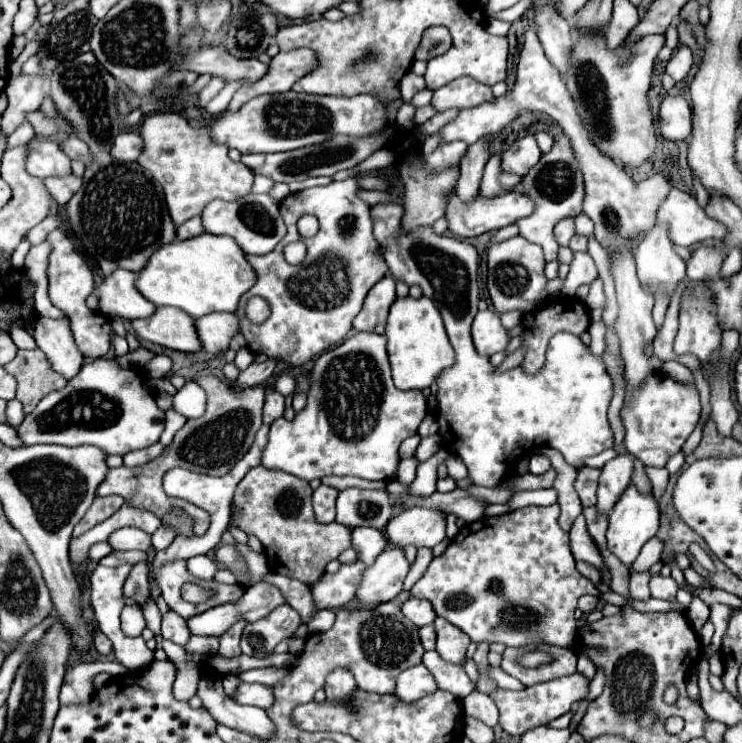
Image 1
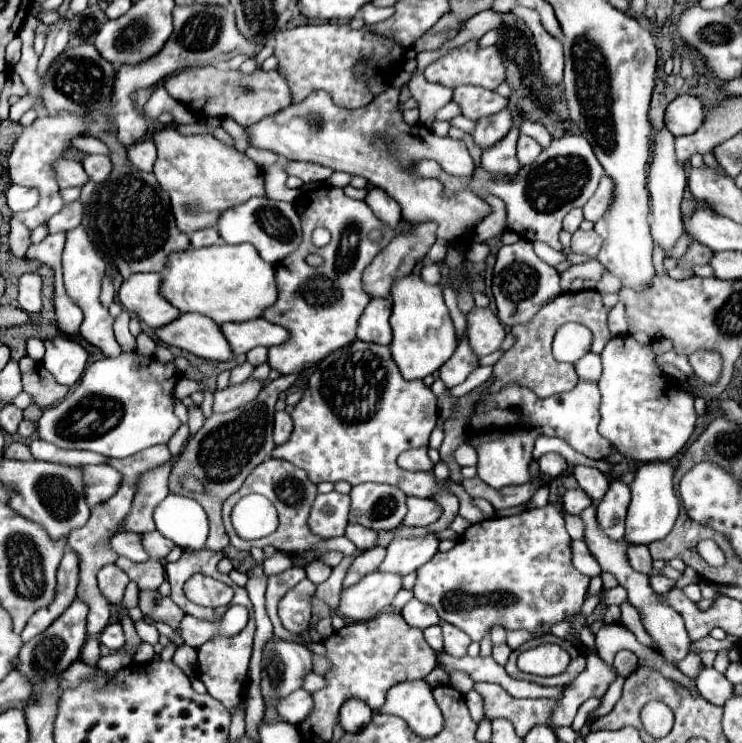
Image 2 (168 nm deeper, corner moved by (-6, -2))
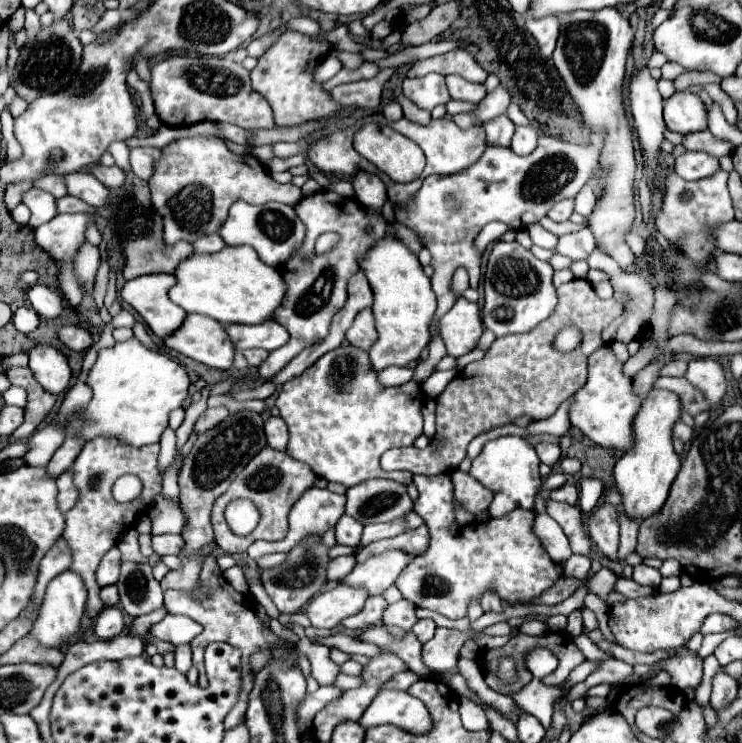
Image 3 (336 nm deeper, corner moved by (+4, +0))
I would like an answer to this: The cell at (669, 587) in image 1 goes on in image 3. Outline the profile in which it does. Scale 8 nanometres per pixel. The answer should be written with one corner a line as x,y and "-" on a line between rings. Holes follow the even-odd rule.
637,564
633,566
633,580
637,578
639,584
643,586
659,586
661,582
661,574
657,568
649,568
645,564

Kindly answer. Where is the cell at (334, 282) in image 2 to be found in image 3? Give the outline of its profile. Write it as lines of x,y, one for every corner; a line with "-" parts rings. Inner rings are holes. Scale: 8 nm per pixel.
327,190
311,198
303,198
295,206
295,210
307,226
307,238
301,250
281,268
281,274
287,282
287,294
283,298
283,306
277,308
273,316
273,320
281,322
281,326
287,328
291,338
285,346
271,352
269,358
259,366
259,376
263,380
273,378
273,374
283,370
301,350
315,342
321,342
329,334
333,314
345,304
347,280
359,270
359,258
367,252
367,248
373,242
383,238
387,230
385,222
381,218
367,216
365,208
355,198
341,198
335,192
-
367,228
375,230
375,234
369,234
-
323,232
337,232
341,236
341,242
335,250
327,254
315,254
315,240

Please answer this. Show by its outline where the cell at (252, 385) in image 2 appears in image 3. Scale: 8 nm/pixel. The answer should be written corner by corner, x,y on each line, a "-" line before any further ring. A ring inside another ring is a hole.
225,408
205,410
205,412
199,416
199,420
195,422
195,428
193,428
193,432
195,432
195,434
203,434
203,432
207,432
207,430
215,428
217,424
221,424
221,422
223,422
227,416
229,416
229,412
227,412

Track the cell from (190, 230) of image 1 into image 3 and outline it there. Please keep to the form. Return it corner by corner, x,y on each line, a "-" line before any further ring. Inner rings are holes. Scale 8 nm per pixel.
211,234
211,236
205,236
205,238
199,238
197,242
193,242
193,248
197,254
213,254
213,252
219,252
225,248
225,242
219,234

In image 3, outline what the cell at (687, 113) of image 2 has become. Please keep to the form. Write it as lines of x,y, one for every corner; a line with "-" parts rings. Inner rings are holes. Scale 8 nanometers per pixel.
689,90
677,92
665,102
663,118
667,128
679,134
699,132
707,128
707,108
703,100

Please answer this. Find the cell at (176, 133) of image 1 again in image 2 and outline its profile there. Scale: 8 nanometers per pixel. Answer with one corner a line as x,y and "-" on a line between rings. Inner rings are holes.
165,126
153,134
153,142
157,149
153,174
159,186
169,192
177,226
187,236
199,228
215,226
223,210
245,204
253,196
265,196
261,168
211,134
181,134
173,126

